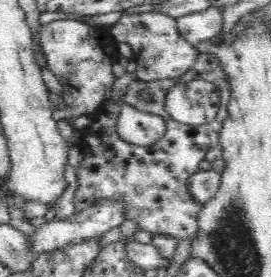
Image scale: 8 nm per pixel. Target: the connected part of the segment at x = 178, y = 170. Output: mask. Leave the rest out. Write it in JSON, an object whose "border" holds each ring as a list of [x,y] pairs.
{"border":[[[205,53],[200,54],[199,59],[197,59],[191,71],[185,73],[185,75],[181,77],[153,81],[138,80],[139,91],[150,89],[155,93],[155,103],[145,103],[145,101],[141,101],[141,98],[139,98],[137,99],[139,107],[135,107],[135,109],[144,111],[145,113],[161,115],[166,122],[166,132],[163,138],[160,138],[149,146],[136,146],[133,143],[123,140],[119,136],[117,132],[117,119],[122,103],[107,100],[99,106],[95,113],[92,114],[93,125],[91,125],[90,129],[80,131],[82,133],[82,142],[79,146],[85,154],[85,157],[81,162],[81,169],[76,173],[79,183],[76,194],[74,195],[76,211],[83,211],[84,208],[95,204],[97,200],[104,199],[104,196],[122,196],[123,200],[131,201],[131,204],[135,207],[134,210],[131,210],[130,213],[126,215],[126,218],[136,221],[138,224],[137,229],[144,229],[153,235],[171,237],[177,240],[177,243],[180,241],[187,241],[187,239],[191,239],[191,237],[193,238],[198,230],[196,215],[200,210],[200,206],[193,202],[191,194],[187,192],[185,183],[191,174],[195,173],[195,171],[199,171],[199,163],[205,159],[207,151],[219,144],[219,129],[226,117],[226,113],[224,109],[221,109],[209,123],[200,126],[189,126],[175,121],[169,113],[167,113],[166,99],[172,87],[180,83],[194,80],[197,77],[199,80],[205,80],[215,84],[215,87],[219,90],[220,103],[224,106],[225,100],[229,99],[229,93],[227,91],[227,80],[225,80],[223,75],[223,71],[220,70],[219,61],[213,54]]]}

